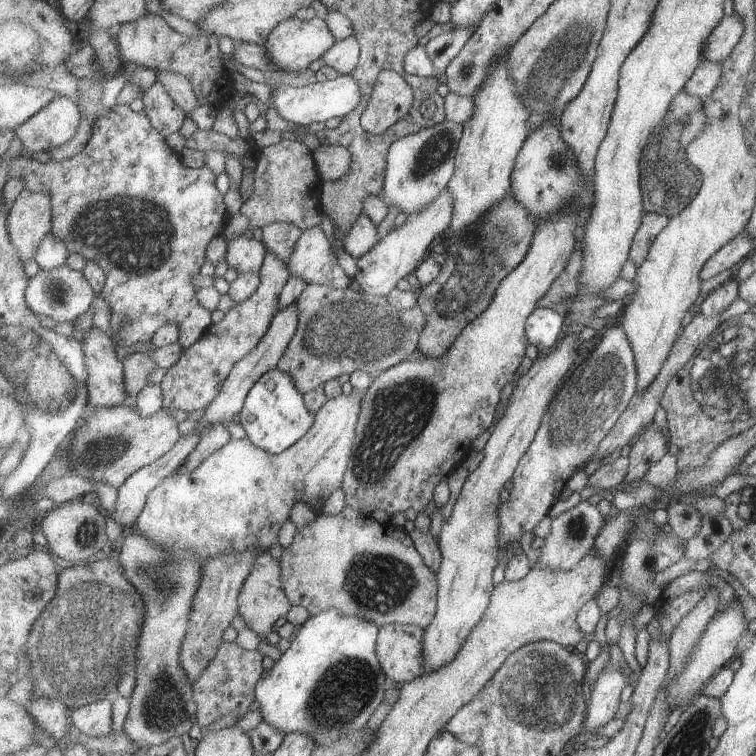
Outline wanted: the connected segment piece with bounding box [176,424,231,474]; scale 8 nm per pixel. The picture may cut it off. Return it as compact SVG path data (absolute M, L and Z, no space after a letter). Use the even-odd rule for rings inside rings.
M213 424L201 432L201 440L197 448L188 456L185 464L176 471L177 474L189 474L197 470L209 458L227 446L231 440L231 434L225 424Z

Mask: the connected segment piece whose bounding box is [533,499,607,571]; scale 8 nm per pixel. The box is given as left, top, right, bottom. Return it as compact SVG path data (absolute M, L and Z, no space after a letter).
M595 499L580 501L573 508L554 518L551 524L551 534L545 539L545 546L540 549L540 557L534 568L551 570L573 570L596 546L596 538L607 524L607 517L599 512Z

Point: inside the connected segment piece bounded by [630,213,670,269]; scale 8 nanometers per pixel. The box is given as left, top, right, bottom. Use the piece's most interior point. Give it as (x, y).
(653, 224)

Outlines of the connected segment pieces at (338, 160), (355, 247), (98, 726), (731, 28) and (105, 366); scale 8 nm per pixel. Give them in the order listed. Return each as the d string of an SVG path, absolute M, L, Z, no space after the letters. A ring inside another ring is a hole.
M321 145L313 152L316 171L322 183L337 182L351 170L352 154L347 148L337 145Z
M367 213L361 214L357 224L349 230L343 240L343 249L355 260L363 258L365 254L379 242L379 228Z
M101 699L70 710L70 719L74 726L89 737L106 737L113 734L113 702Z
M740 14L725 16L721 24L712 32L705 46L704 59L707 62L725 62L745 32L745 24Z
M93 326L88 332L87 338L82 342L83 350L85 350L85 360L87 360L87 388L89 389L89 405L93 410L96 407L117 407L124 406L130 402L127 388L125 388L125 369L124 361L121 362L117 358L115 352L117 344L111 340L111 336L107 336L105 330Z

